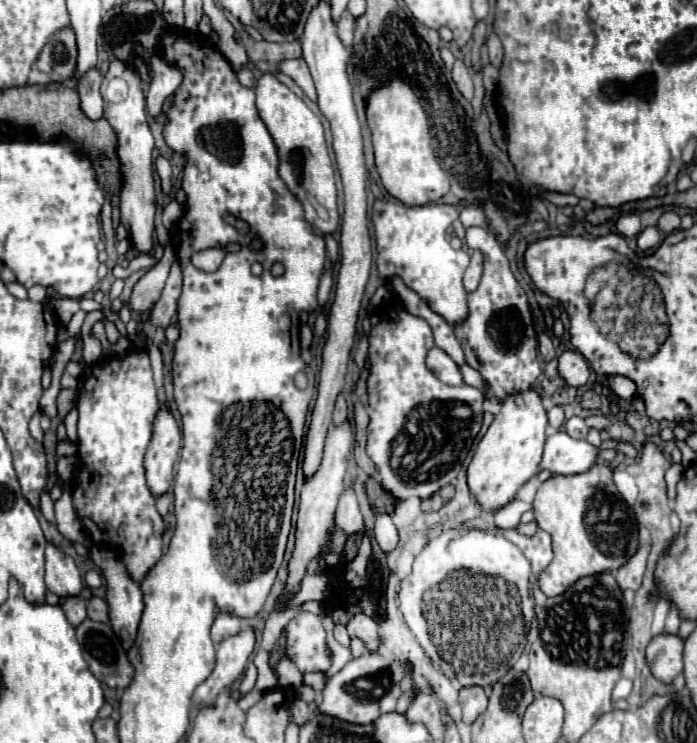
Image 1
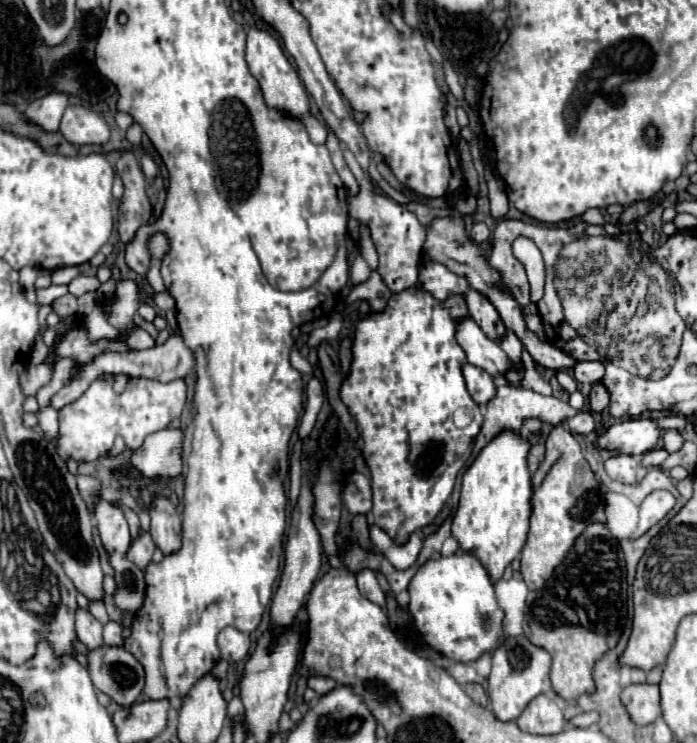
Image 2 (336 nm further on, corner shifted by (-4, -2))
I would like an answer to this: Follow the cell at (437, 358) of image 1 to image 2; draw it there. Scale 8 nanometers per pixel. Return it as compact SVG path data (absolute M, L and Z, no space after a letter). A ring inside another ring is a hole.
M466 363L464 365L464 379L466 379L466 387L468 387L472 399L478 405L486 405L496 395L494 379L484 369L478 369L478 367Z

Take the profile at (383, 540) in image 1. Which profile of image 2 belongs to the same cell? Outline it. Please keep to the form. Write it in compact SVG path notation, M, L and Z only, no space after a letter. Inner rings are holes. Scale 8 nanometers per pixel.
M370 525L370 541L374 543L374 547L376 547L396 569L408 569L408 567L416 561L420 549L422 549L422 535L420 535L420 533L412 533L410 539L408 539L408 543L396 545L396 543L394 543L380 527L376 527L376 525Z

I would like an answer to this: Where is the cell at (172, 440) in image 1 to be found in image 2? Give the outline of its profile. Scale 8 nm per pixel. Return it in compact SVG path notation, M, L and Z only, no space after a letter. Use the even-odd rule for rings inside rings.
M156 497L152 501L152 509L150 509L150 517L152 517L152 529L150 535L156 543L156 547L164 553L176 553L180 549L180 535L182 535L182 523L180 517L176 513L176 507L172 505L170 499L166 497Z

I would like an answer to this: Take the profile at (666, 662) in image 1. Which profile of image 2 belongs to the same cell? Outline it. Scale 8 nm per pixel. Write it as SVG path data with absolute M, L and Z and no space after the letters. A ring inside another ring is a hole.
M630 685L620 693L622 705L632 723L648 725L660 717L660 689L658 685Z

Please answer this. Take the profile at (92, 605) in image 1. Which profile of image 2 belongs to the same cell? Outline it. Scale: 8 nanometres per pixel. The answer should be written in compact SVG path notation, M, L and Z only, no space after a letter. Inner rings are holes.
M110 621L104 625L104 643L112 645L112 647L122 647L124 639L122 639L122 625L116 621Z

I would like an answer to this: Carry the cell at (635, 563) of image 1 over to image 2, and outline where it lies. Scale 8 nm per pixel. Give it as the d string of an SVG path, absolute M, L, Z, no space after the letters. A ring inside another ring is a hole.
M652 491L640 505L640 521L638 529L632 533L632 539L644 535L652 525L656 525L666 513L674 507L676 499L670 491Z

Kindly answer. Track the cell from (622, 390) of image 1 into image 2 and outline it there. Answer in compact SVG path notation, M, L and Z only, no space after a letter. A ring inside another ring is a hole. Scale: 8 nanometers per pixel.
M584 361L574 365L574 377L578 383L596 383L604 377L604 365L596 361Z

